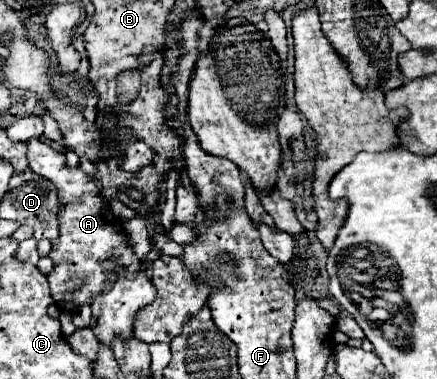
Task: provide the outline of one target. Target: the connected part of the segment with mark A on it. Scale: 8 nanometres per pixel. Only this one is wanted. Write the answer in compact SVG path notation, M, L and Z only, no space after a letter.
M34 139L28 143L28 161L30 161L30 169L36 175L44 175L58 189L60 233L56 239L50 241L52 243L50 259L54 263L54 269L48 275L48 281L50 281L52 297L56 299L60 311L74 313L74 309L88 305L92 303L94 297L102 295L106 291L104 283L118 281L118 275L102 267L104 261L112 259L118 267L124 269L124 275L128 279L134 279L138 275L142 261L130 249L128 235L124 231L122 221L112 215L108 201L104 201L98 195L98 185L80 167L70 169L66 165L66 155L62 151L56 151L44 141Z

